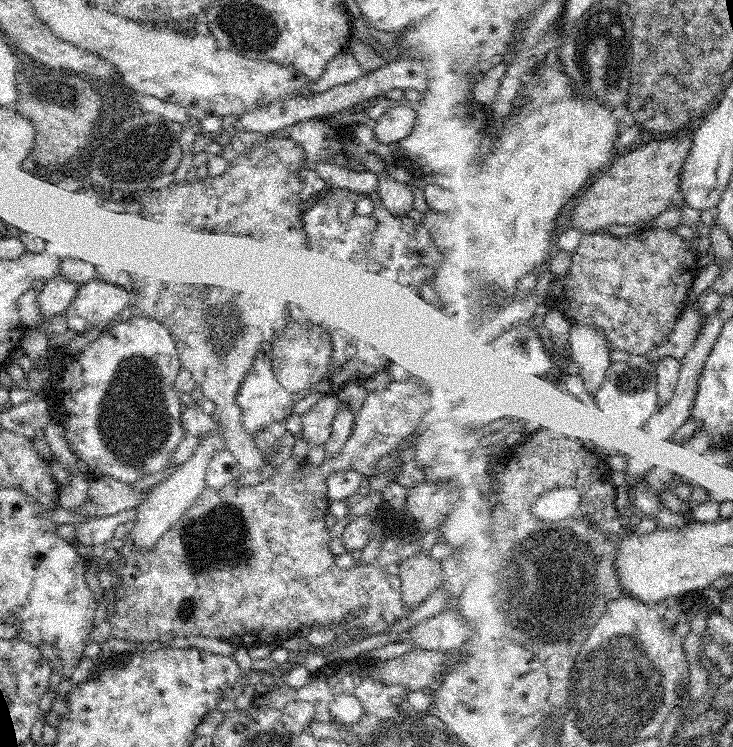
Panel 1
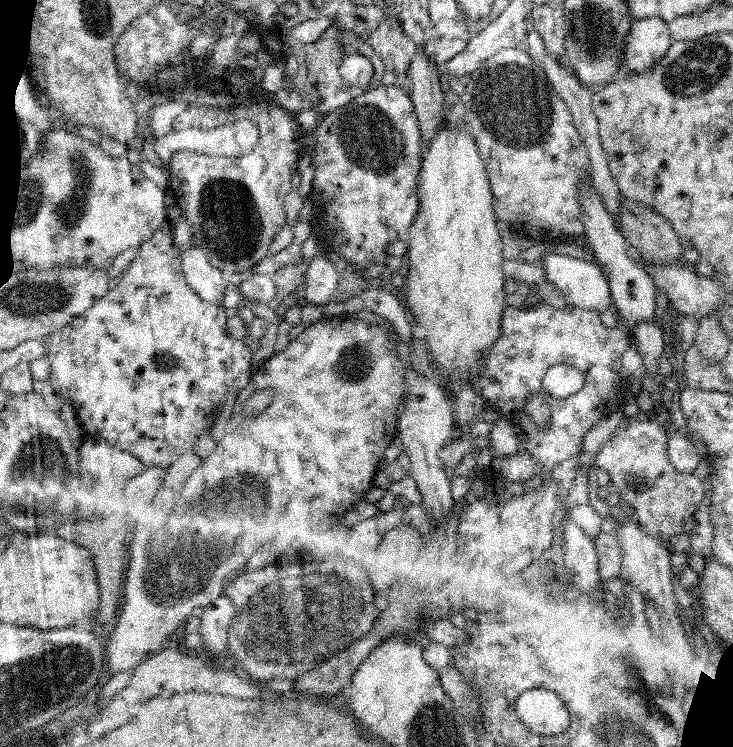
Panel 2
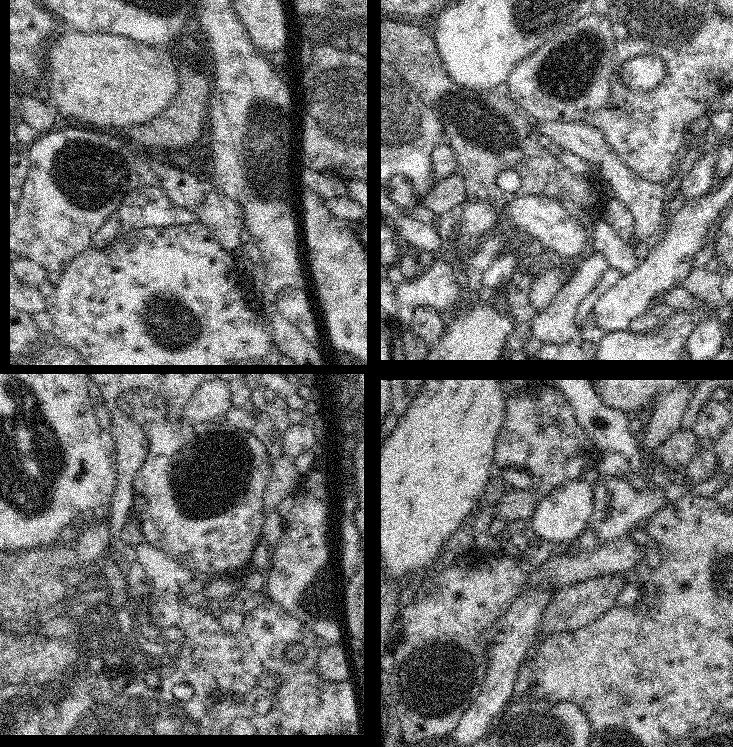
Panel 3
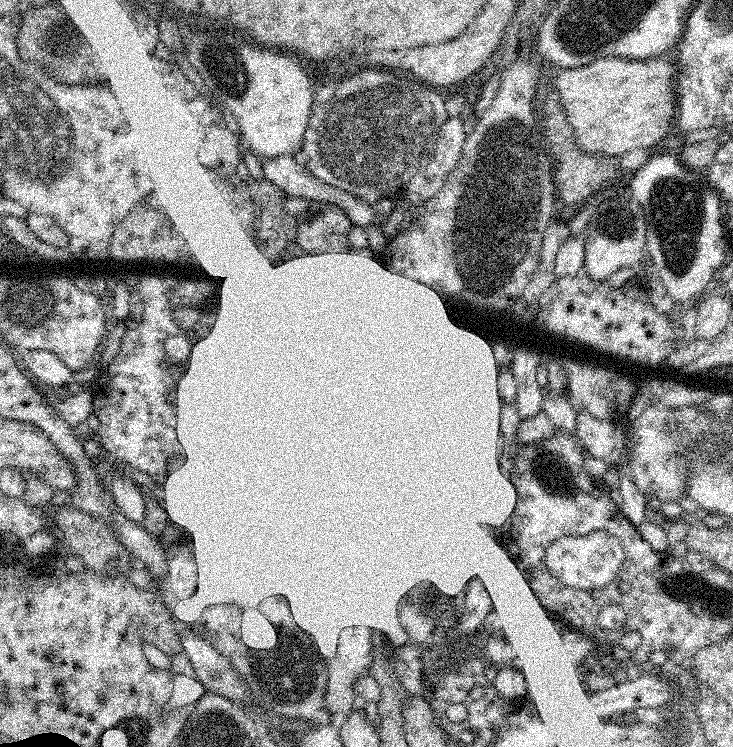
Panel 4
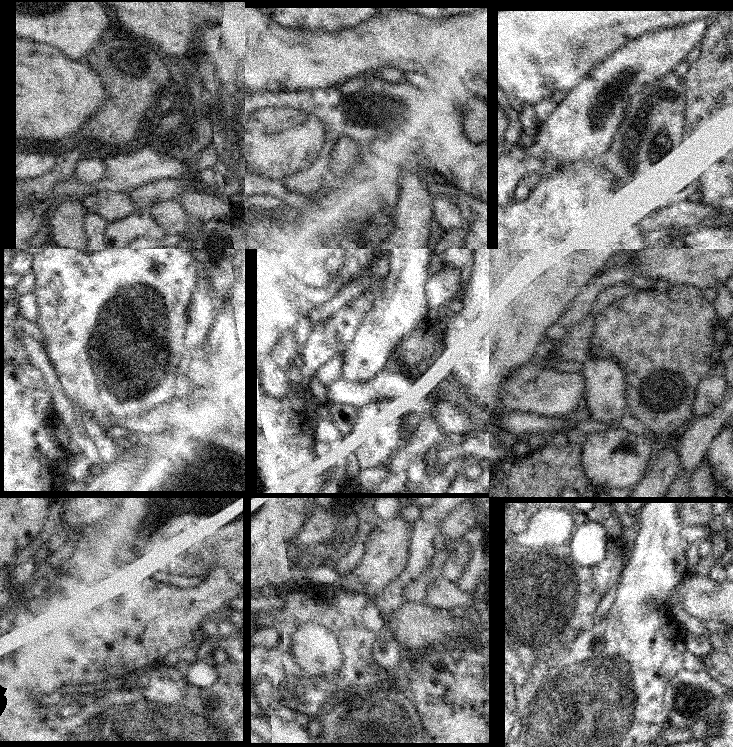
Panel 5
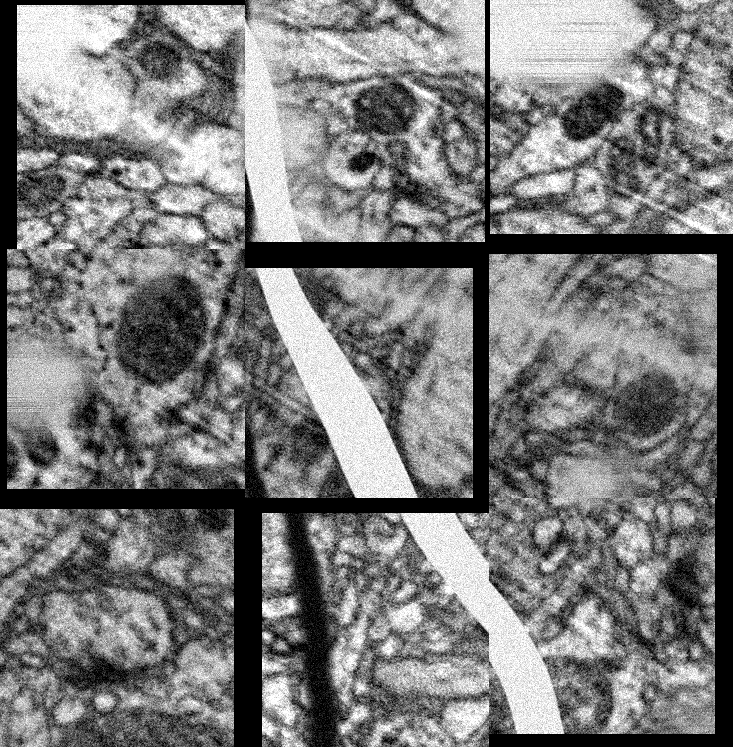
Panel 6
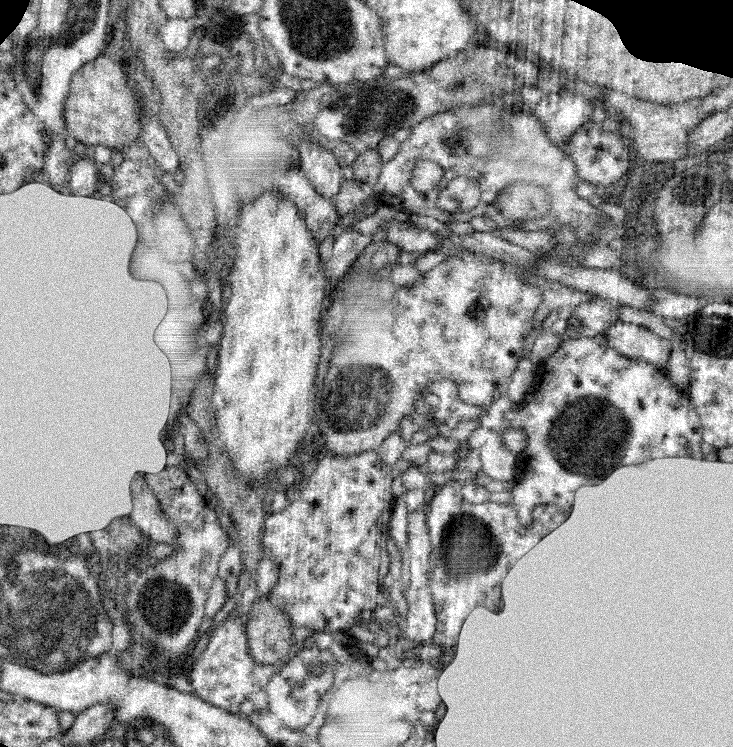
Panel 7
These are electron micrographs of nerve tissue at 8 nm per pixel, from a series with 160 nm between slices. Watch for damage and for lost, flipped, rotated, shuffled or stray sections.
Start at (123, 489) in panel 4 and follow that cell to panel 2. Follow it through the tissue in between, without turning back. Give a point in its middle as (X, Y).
(649, 338)

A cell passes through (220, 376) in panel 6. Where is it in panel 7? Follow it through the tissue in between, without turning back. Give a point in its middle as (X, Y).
(496, 462)

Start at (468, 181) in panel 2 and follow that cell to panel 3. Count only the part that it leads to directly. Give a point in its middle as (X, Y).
(433, 469)

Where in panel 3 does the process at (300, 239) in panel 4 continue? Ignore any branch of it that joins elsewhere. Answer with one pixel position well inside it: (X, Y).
(449, 192)

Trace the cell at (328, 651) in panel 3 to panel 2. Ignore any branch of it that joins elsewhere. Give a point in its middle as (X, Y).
(396, 48)

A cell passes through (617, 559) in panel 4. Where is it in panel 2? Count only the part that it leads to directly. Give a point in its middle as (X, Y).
(237, 139)

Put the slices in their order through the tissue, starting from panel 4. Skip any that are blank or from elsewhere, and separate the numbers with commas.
4, 2, 3, 7, 6, 5, 1

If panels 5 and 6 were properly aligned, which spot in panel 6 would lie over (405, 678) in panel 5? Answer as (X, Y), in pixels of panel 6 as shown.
(344, 723)

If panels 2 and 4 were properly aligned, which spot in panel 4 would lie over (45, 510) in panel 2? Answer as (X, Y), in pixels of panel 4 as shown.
(651, 172)

